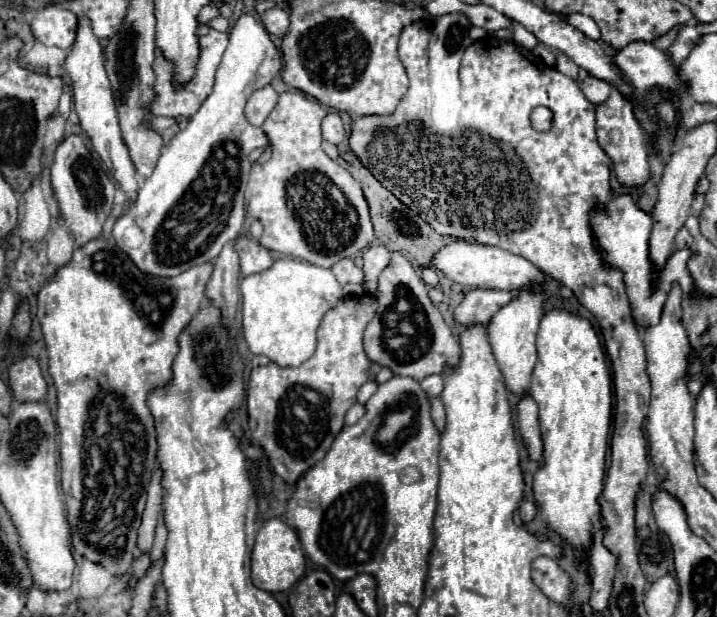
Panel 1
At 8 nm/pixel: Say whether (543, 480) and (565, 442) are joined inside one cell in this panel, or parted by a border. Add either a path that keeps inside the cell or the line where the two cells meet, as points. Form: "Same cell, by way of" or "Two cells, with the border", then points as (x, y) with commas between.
Same cell, by way of (548, 482), (553, 466)

